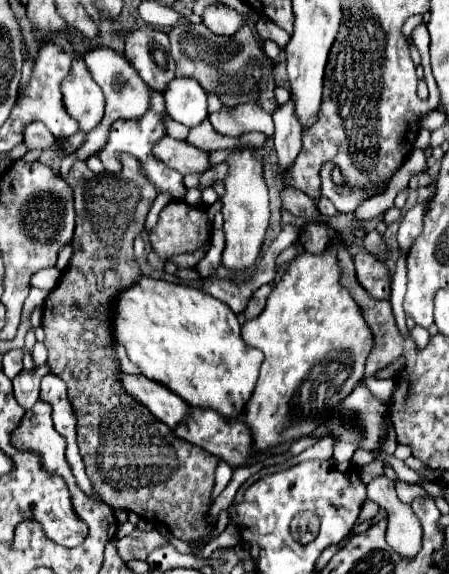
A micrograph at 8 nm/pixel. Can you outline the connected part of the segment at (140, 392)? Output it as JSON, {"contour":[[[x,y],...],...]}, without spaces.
{"contour":[[[121,374],[119,384],[133,400],[149,408],[149,412],[169,428],[179,424],[189,412],[189,404],[183,398],[163,388],[163,384],[147,380],[143,374]]]}

